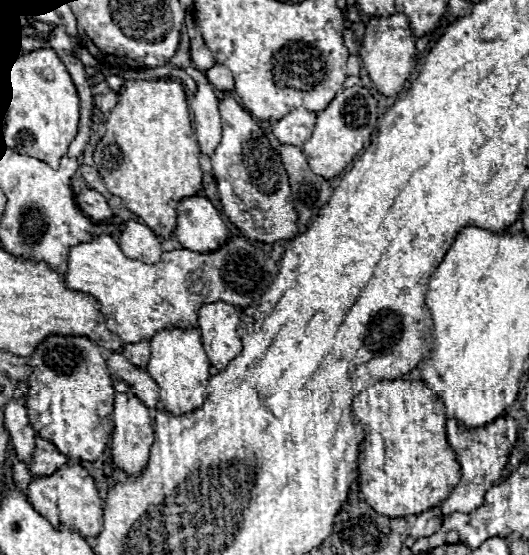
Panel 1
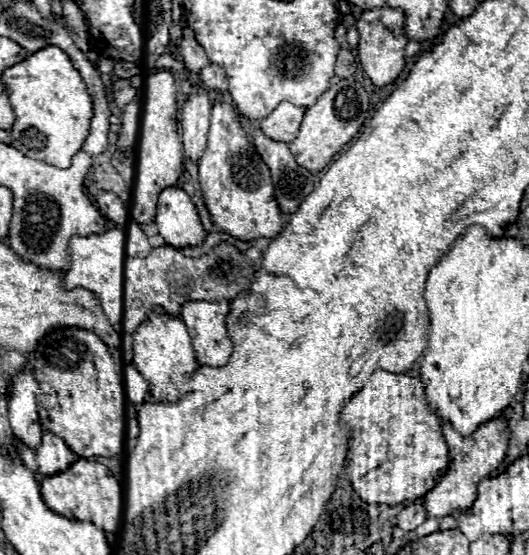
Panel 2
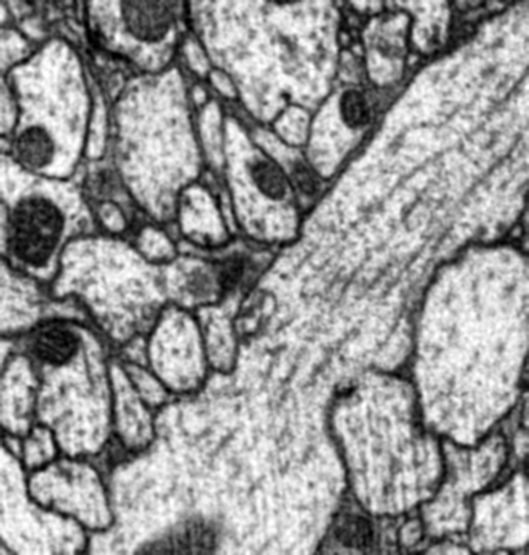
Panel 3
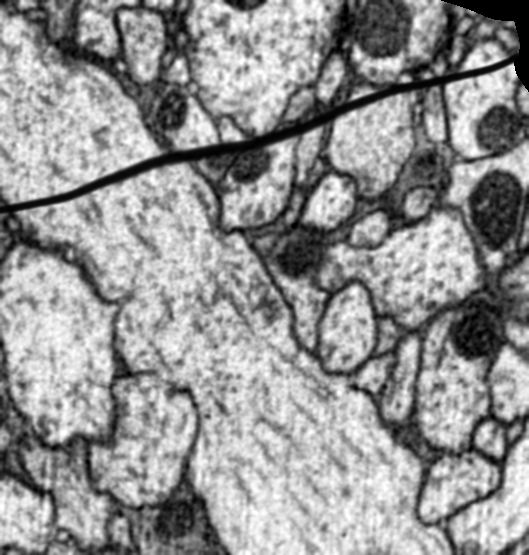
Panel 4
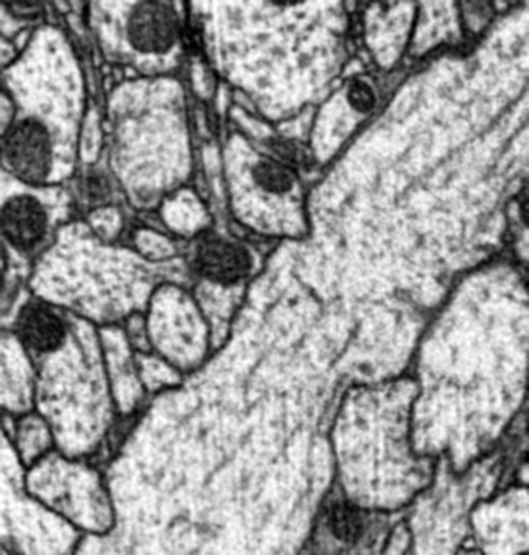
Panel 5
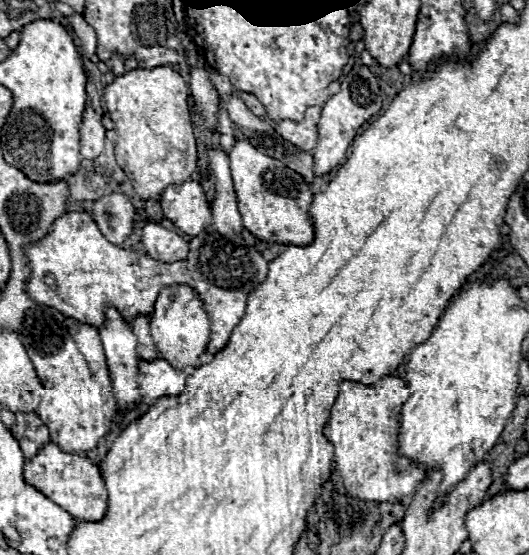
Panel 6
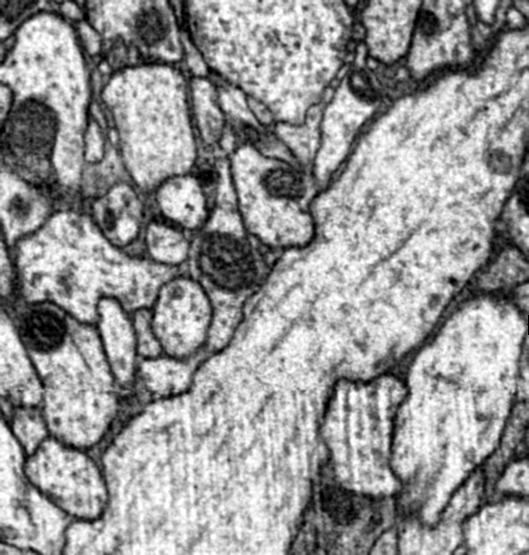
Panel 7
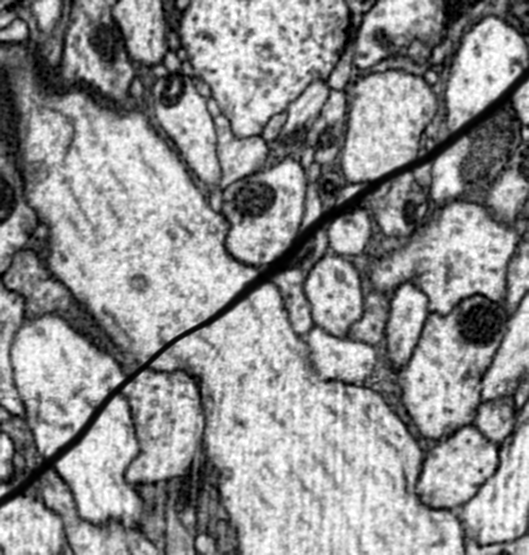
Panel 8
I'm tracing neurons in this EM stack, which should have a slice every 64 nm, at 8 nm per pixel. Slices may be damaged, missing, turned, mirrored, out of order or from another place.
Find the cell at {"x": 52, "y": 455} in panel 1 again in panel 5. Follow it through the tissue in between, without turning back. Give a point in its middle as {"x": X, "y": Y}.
{"x": 33, "y": 437}

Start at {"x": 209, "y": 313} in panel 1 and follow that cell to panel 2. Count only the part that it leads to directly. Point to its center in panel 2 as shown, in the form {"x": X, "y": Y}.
{"x": 205, "y": 320}

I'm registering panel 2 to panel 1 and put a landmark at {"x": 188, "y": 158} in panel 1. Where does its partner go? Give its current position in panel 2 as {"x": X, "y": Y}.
{"x": 171, "y": 154}

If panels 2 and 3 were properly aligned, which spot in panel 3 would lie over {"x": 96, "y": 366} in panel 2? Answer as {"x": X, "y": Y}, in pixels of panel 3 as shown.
{"x": 88, "y": 364}

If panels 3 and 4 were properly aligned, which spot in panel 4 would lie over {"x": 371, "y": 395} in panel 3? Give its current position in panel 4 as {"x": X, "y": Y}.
{"x": 153, "y": 396}

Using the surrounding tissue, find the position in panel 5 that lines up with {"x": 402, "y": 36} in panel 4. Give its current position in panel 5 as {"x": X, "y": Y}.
{"x": 131, "y": 32}

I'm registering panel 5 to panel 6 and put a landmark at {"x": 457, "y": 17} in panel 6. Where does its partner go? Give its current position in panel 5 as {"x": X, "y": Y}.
{"x": 456, "y": 16}

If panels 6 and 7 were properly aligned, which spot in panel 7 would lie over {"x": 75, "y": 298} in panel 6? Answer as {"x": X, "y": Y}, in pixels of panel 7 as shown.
{"x": 75, "y": 298}

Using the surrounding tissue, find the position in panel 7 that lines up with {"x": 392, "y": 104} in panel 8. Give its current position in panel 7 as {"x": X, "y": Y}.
{"x": 145, "y": 93}

